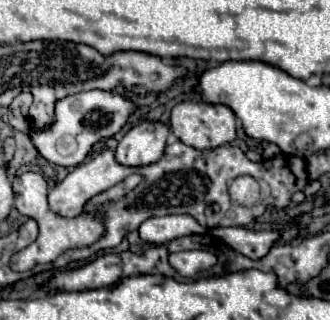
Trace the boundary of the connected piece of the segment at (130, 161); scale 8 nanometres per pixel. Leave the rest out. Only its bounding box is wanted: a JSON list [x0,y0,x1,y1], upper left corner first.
[116,121,168,167]

